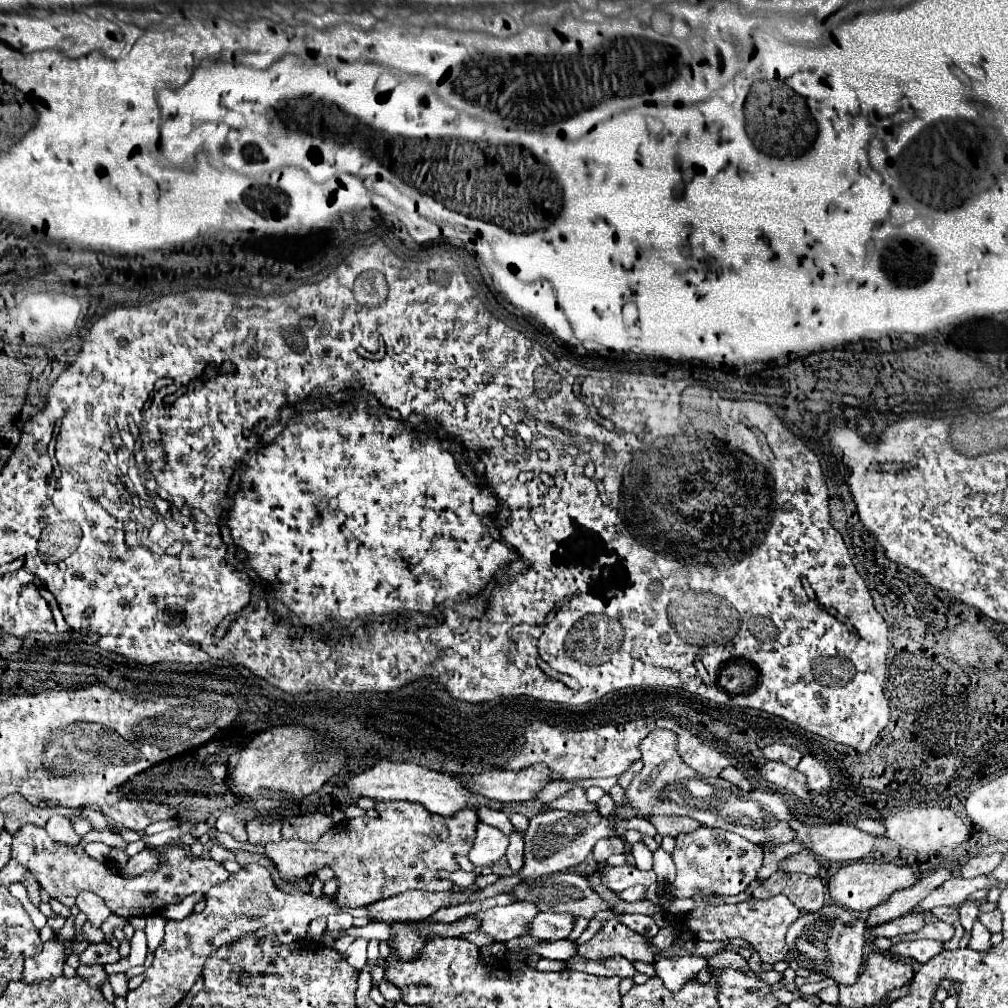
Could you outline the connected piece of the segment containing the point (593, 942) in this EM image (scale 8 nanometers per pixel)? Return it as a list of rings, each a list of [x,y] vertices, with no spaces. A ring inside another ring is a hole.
[[[604,921],[602,931],[596,937],[578,945],[578,955],[586,959],[610,959],[620,955],[624,959],[632,959],[632,963],[654,961],[650,943],[618,921]]]

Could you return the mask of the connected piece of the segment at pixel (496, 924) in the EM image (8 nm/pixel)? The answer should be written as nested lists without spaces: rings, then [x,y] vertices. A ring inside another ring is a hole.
[[[518,901],[506,907],[492,907],[490,911],[480,911],[474,915],[482,921],[482,933],[490,933],[496,937],[496,941],[504,943],[528,933],[528,925],[538,915],[538,907],[526,901]]]

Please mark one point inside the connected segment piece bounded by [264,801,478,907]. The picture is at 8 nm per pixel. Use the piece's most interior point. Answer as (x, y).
(406, 847)

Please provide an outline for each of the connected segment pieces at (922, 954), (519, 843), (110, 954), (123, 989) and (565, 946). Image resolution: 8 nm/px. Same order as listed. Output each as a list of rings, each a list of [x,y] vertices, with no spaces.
[[[918,939],[918,941],[902,941],[892,945],[890,953],[894,957],[900,959],[910,959],[916,961],[920,965],[924,965],[926,961],[930,961],[932,957],[936,957],[942,951],[942,943],[940,941],[930,941],[930,939]]]
[[[512,833],[510,837],[510,845],[506,851],[506,859],[512,871],[520,871],[520,867],[524,865],[524,841],[520,833]]]
[[[110,943],[88,945],[88,949],[80,955],[82,965],[106,965],[106,963],[116,963],[118,959],[120,959],[120,953]]]
[[[122,973],[120,975],[112,975],[110,977],[110,985],[112,985],[116,997],[126,997],[126,993],[128,993],[128,979]]]
[[[564,939],[564,941],[556,941],[556,943],[546,943],[538,949],[538,955],[540,957],[546,957],[546,959],[562,959],[562,961],[568,961],[572,957],[576,957],[576,943]]]

